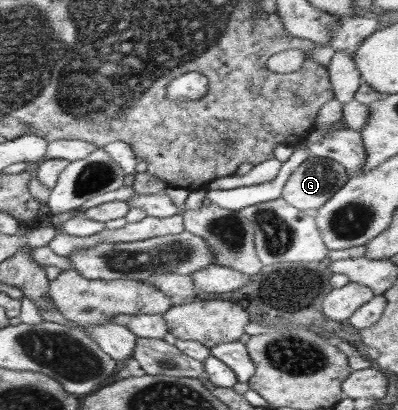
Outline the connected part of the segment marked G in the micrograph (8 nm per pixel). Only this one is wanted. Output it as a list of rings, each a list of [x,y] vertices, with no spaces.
[[[309,155],[285,182],[282,197],[298,210],[313,213],[350,177],[339,162]]]

